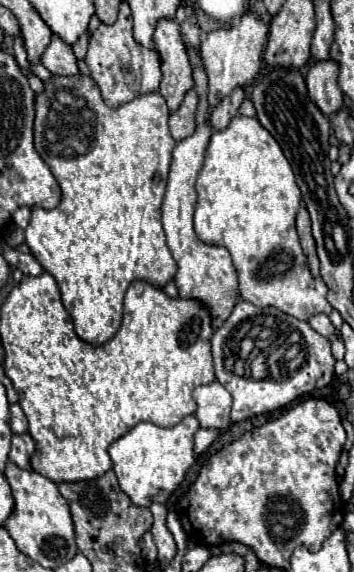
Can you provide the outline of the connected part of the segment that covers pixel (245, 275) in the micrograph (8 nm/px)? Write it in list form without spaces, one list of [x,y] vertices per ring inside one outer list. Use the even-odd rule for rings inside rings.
[[[235,115],[227,129],[213,131],[203,169],[197,177],[197,195],[195,233],[203,243],[227,247],[239,275],[239,295],[245,301],[257,307],[277,307],[279,311],[303,321],[307,321],[311,315],[329,315],[333,311],[333,307],[325,299],[327,287],[321,279],[315,279],[311,275],[295,231],[295,215],[301,205],[301,191],[295,183],[293,169],[285,159],[279,143],[273,139],[273,135],[269,135],[269,131],[265,131],[265,127],[261,127],[255,117]],[[277,261],[279,273],[271,273],[271,267],[277,265]]]

